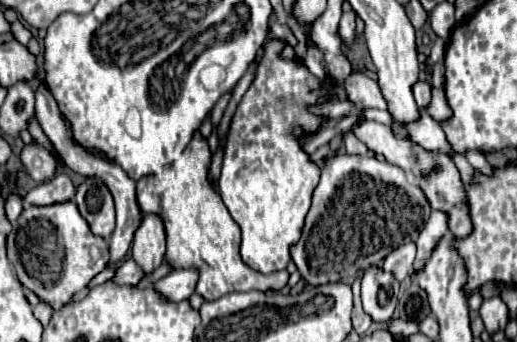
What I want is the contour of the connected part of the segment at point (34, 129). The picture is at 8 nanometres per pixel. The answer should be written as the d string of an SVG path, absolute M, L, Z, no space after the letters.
M36 117L31 119L31 122L29 122L29 128L28 131L32 135L34 139L37 140L37 142L42 145L49 153L54 157L60 157L56 149L54 148L53 144L50 142L50 140L47 138L47 136L44 134L39 122L37 121Z

